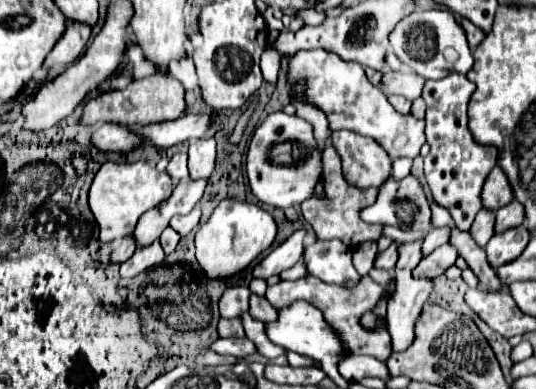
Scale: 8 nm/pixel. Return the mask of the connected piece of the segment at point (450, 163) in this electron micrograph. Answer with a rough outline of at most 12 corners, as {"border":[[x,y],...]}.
{"border":[[427,80],[425,178],[457,230],[483,208],[497,164],[467,126],[475,84]]}

